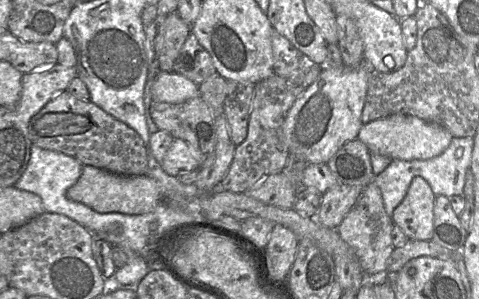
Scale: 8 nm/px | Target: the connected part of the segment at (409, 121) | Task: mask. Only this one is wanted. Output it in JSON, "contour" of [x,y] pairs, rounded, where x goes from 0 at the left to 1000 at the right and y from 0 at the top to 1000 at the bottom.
{"contour":[[[823,378],[762,411],[745,452],[745,465],[762,478],[775,515],[808,522],[818,535],[889,535],[910,525],[931,502],[944,458],[931,428],[912,411],[843,378]]]}

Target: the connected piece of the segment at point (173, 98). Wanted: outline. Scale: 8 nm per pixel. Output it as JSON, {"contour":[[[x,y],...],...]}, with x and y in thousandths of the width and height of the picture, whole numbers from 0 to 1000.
{"contour":[[[332,241],[315,291],[317,334],[380,344],[418,321],[415,288],[363,241]]]}

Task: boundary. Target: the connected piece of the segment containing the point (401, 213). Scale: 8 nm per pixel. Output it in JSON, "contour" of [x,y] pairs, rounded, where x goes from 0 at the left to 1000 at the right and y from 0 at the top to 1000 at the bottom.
{"contour":[[[864,592],[846,659],[820,706],[820,756],[833,759],[852,803],[900,803],[908,659],[887,599]]]}

